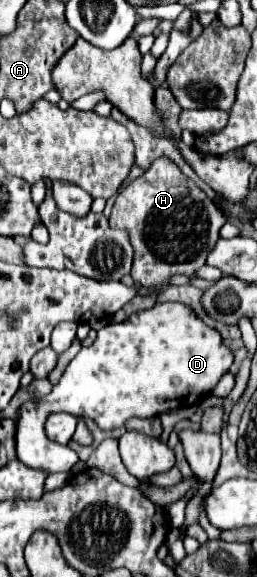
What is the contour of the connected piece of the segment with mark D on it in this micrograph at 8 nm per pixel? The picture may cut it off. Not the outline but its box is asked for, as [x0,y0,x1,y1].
[16,301,234,475]

